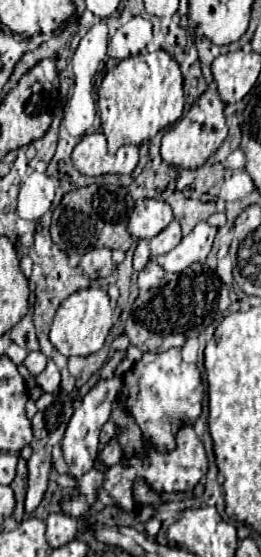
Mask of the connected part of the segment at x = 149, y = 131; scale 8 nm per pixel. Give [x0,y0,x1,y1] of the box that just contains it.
[97,51,185,153]

